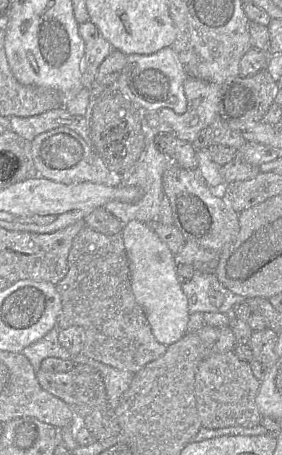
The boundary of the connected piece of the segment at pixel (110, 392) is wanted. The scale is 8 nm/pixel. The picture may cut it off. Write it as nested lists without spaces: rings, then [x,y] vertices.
[[[79,354],[73,357],[75,364],[86,364],[95,368],[103,378],[108,402],[110,404],[110,413],[114,416],[114,409],[118,406],[123,393],[129,388],[135,373],[125,370],[119,370],[92,358]]]

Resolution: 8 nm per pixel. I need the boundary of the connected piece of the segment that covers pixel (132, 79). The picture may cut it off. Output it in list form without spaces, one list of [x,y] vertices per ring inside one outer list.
[[[165,47],[150,55],[127,55],[116,88],[143,112],[169,108],[177,114],[183,114],[187,110],[184,93],[184,82],[187,77],[188,74],[175,50]]]

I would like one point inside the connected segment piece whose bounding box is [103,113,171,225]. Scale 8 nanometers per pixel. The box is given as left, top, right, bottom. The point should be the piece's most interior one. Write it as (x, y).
(147, 173)

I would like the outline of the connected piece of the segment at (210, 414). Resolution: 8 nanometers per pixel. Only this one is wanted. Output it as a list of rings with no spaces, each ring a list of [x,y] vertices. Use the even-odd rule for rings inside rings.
[[[234,351],[214,353],[201,361],[195,376],[194,393],[202,427],[219,429],[230,426],[254,427],[261,423],[262,414],[256,405],[260,383],[253,375],[251,365],[241,362]]]

